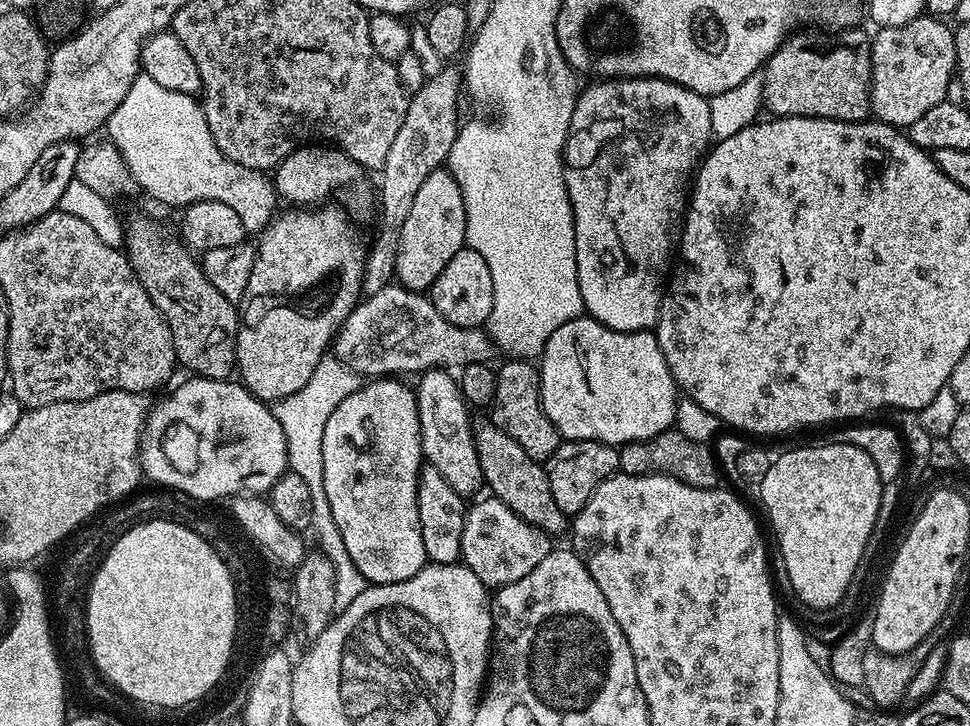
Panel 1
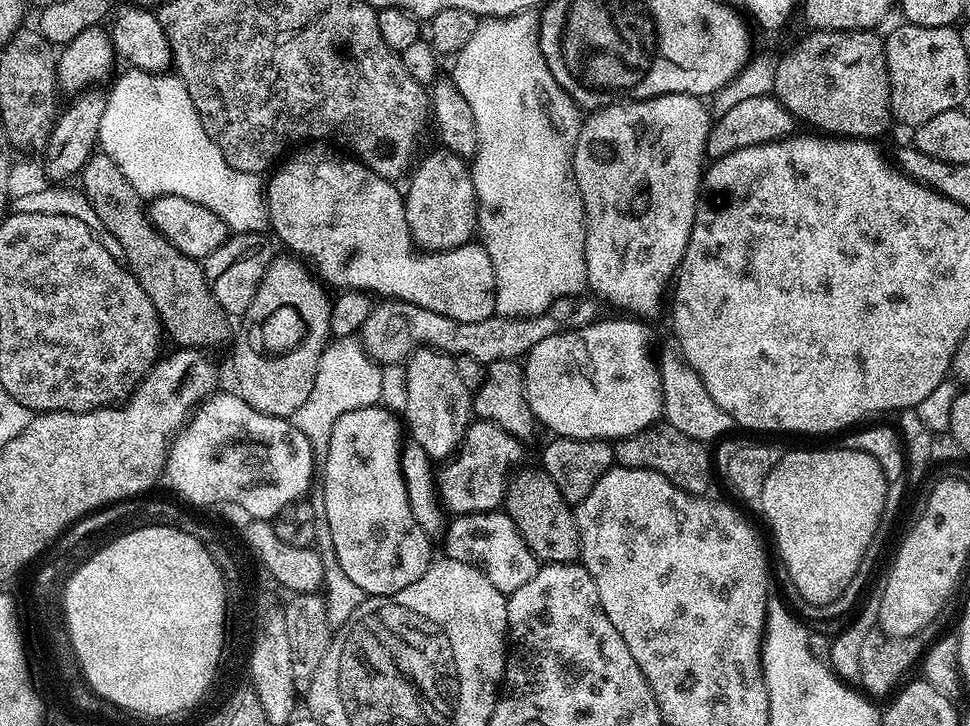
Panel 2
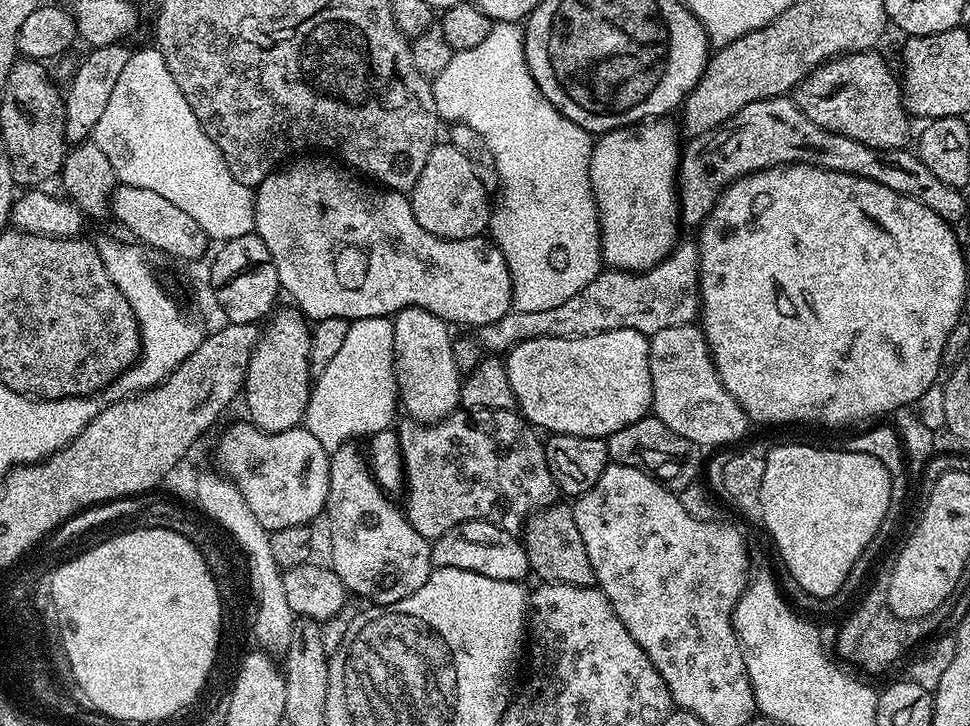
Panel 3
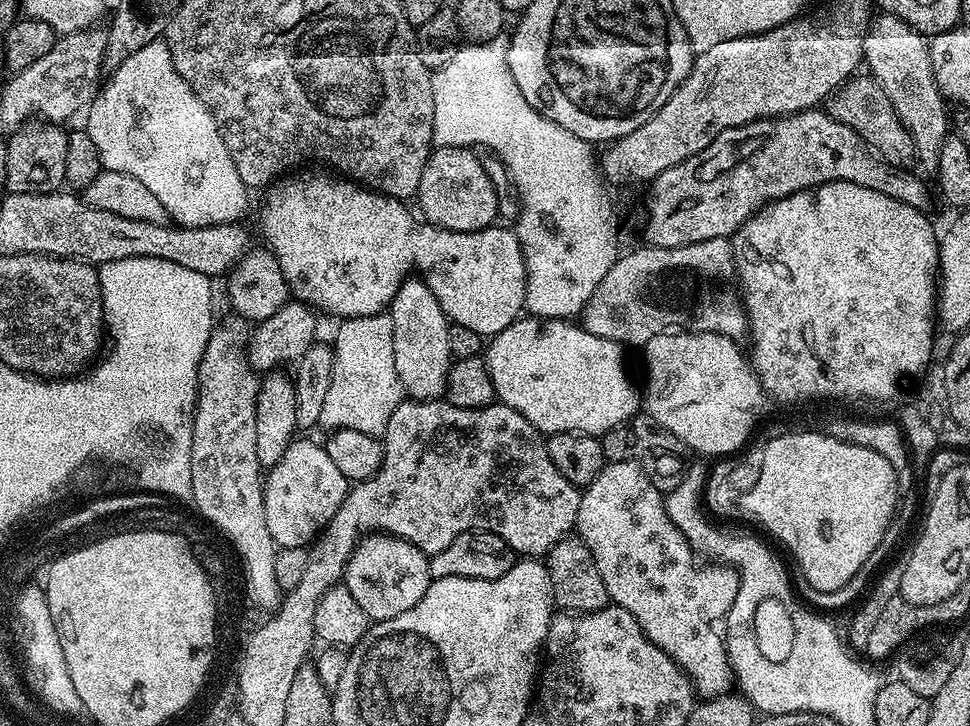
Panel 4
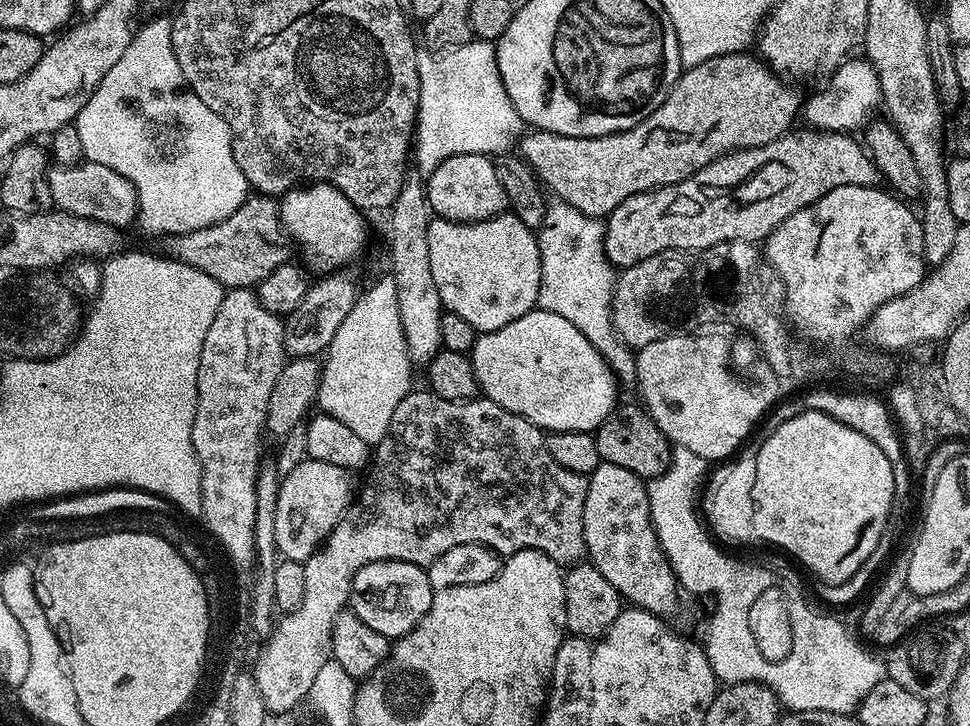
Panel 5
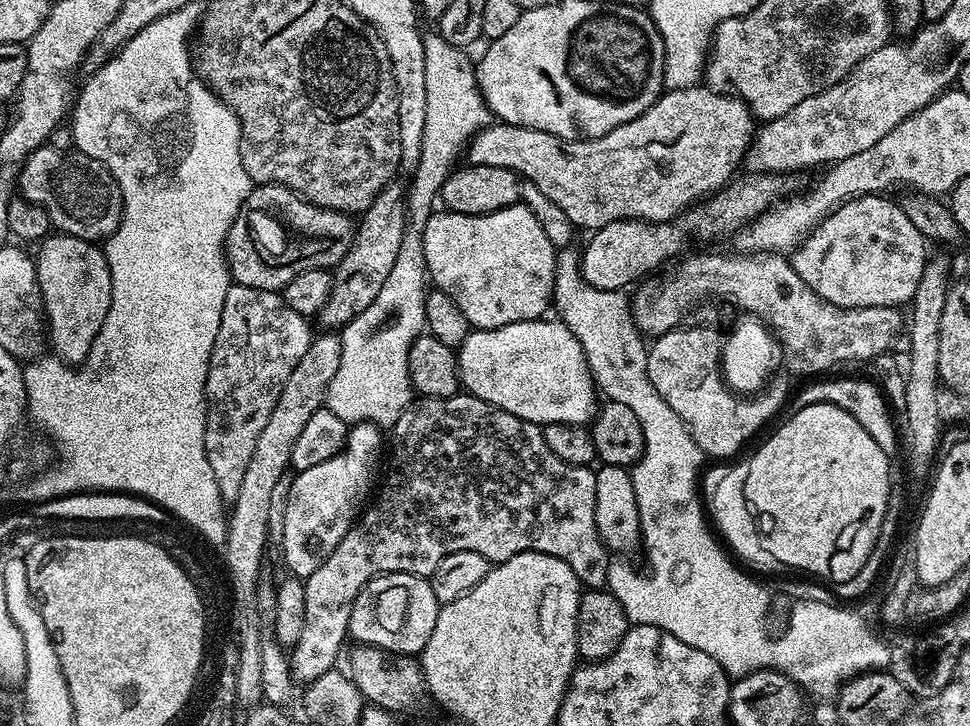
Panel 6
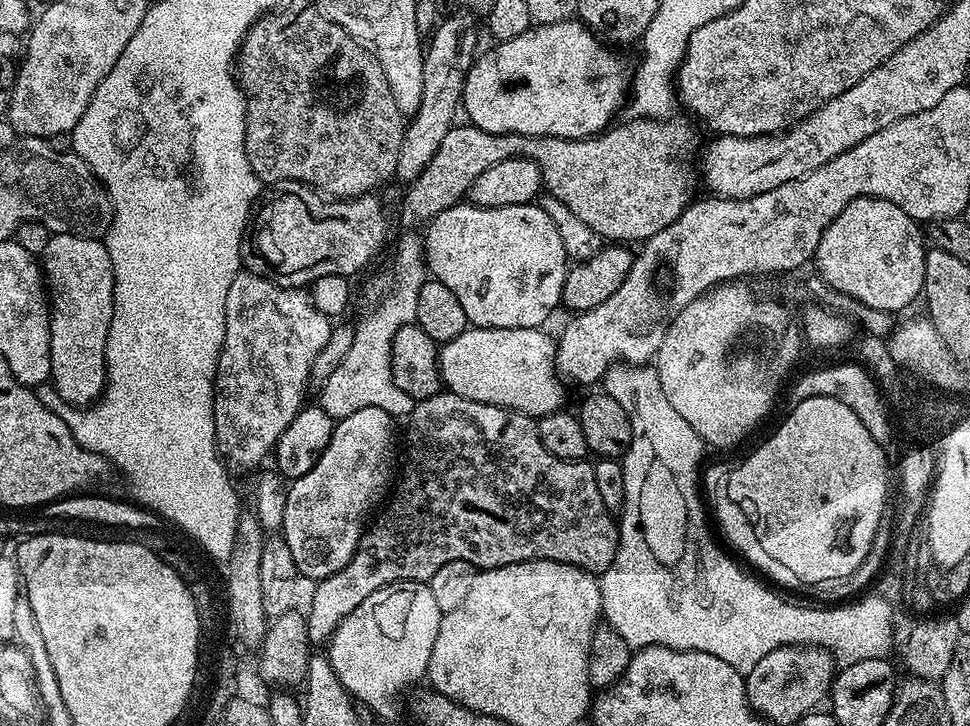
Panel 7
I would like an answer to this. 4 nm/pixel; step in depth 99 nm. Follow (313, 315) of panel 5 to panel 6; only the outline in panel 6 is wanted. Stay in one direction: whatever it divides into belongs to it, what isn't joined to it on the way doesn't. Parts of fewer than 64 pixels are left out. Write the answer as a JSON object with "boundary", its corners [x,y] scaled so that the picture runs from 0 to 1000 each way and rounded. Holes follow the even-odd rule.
{"boundary":[[[405,245],[370,299],[363,337],[344,371],[340,410],[336,410],[336,421],[332,421],[328,437],[331,453],[355,453],[365,438],[369,438],[369,433],[373,433],[373,427],[377,427],[377,421],[381,421],[381,416],[386,416],[386,410],[390,410],[390,399],[394,399],[402,371],[410,357],[420,304],[419,259],[411,253],[411,247]]]}

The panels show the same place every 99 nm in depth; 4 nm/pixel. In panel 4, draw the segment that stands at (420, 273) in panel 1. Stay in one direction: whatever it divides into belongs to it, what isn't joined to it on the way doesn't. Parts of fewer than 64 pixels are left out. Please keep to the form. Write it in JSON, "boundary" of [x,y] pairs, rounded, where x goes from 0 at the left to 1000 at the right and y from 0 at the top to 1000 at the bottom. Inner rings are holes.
{"boundary":[[[486,202],[449,204],[442,209],[427,275],[433,280],[432,296],[449,314],[492,320],[508,313],[513,303],[514,269]]]}

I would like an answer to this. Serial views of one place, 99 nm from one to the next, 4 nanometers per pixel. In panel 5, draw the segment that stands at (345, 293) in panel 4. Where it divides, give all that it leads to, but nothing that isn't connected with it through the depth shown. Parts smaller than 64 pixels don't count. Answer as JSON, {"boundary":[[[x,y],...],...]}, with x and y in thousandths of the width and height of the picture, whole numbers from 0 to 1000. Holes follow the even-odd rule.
{"boundary":[[[322,251],[316,256],[306,256],[288,271],[287,280],[289,304],[293,307],[293,315],[297,318],[298,326],[307,337],[308,346],[309,342],[313,346],[312,362],[323,376],[326,373],[326,377],[339,377],[358,371],[360,368],[358,364],[362,358],[367,358],[374,350],[375,340],[379,336],[379,309],[375,304],[376,293],[367,287],[365,278],[361,278],[361,273],[357,273],[357,267],[353,267],[353,262],[348,262],[343,253]],[[516,295],[504,303],[485,306],[484,309],[449,300],[441,310],[441,337],[443,339],[443,377],[447,377],[447,394],[452,394],[452,410],[458,428],[472,433],[477,441],[485,444],[485,449],[489,449],[492,459],[518,455],[518,449],[522,449],[522,444],[530,444],[530,438],[538,438],[538,433],[547,430],[549,424],[554,423],[553,412],[557,404],[557,390],[559,388],[557,333],[554,321],[549,315],[544,314],[538,306],[538,302],[533,298],[529,295]]]}

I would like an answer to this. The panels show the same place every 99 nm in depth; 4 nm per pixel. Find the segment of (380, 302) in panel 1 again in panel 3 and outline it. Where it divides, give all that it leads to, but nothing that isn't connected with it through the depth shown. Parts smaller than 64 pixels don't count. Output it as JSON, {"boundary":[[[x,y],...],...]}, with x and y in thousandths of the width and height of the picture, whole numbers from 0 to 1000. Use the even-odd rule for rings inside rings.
{"boundary":[[[698,335],[692,350],[665,375],[621,372],[612,388],[568,427],[529,427],[513,444],[493,453],[500,486],[522,488],[546,466],[592,466],[629,455],[658,455],[671,466],[678,455],[714,445],[722,434],[722,344],[716,335]]]}

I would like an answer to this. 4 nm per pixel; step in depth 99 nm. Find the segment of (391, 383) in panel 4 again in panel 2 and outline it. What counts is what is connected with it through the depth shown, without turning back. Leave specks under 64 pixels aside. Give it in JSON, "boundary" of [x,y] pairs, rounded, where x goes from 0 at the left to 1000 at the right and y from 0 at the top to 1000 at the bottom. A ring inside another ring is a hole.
{"boundary":[[[366,461],[345,466],[334,481],[328,499],[328,515],[324,515],[324,537],[320,537],[320,548],[315,548],[311,559],[307,559],[303,574],[305,590],[315,598],[327,631],[336,625],[340,592],[344,592],[344,581],[348,581],[353,570],[361,570],[361,565],[386,562],[393,555],[396,518],[392,512],[395,512],[393,503],[379,489]]]}

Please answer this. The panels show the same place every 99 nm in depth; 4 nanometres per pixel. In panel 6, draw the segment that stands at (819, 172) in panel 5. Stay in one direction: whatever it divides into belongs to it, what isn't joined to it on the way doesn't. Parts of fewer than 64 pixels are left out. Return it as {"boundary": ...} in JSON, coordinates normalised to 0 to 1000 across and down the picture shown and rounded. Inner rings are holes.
{"boundary":[[[781,237],[765,242],[714,281],[696,303],[681,309],[672,309],[669,303],[638,303],[629,311],[613,315],[598,351],[598,375],[604,388],[622,402],[646,398],[646,391],[655,393],[663,387],[667,375],[674,373],[679,364],[687,362],[692,353],[697,351],[708,333],[709,325],[726,331],[729,325],[746,325],[749,320],[758,322],[767,310],[775,307],[793,287],[803,281],[806,273],[822,263],[822,244],[816,240]]]}

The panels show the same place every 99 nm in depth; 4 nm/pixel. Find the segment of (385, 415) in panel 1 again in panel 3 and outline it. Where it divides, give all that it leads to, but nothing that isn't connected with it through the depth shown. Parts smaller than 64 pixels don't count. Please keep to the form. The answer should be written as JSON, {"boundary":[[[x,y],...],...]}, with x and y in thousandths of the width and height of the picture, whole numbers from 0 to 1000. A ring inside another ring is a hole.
{"boundary":[[[360,609],[348,614],[340,625],[340,675],[336,696],[338,733],[342,737],[342,773],[340,781],[348,791],[356,811],[367,821],[376,821],[379,829],[388,835],[405,832],[431,813],[435,802],[445,789],[445,752],[442,744],[435,741],[427,725],[421,722],[421,712],[411,698],[403,694],[395,672],[388,665],[381,649],[376,624]]]}

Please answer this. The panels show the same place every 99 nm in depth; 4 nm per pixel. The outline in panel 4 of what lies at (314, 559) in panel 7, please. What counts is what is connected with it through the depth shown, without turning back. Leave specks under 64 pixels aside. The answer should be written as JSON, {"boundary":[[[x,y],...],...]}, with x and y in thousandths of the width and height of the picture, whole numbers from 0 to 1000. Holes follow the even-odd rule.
{"boundary":[[[305,603],[284,642],[275,646],[271,668],[278,741],[282,741],[289,755],[312,755],[321,751],[340,713],[344,713],[348,697],[353,697],[359,683],[361,663],[344,642],[333,610]]]}

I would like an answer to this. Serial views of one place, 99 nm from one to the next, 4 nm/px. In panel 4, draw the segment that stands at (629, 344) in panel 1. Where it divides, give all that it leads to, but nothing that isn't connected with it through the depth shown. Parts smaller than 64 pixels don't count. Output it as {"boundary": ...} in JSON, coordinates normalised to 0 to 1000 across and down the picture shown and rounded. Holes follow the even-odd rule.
{"boundary":[[[541,434],[502,470],[501,500],[509,526],[511,551],[534,565],[534,570],[545,579],[557,596],[599,595],[619,603],[658,567],[658,534],[656,540],[647,519],[643,485],[640,475],[608,460],[597,445]]]}

